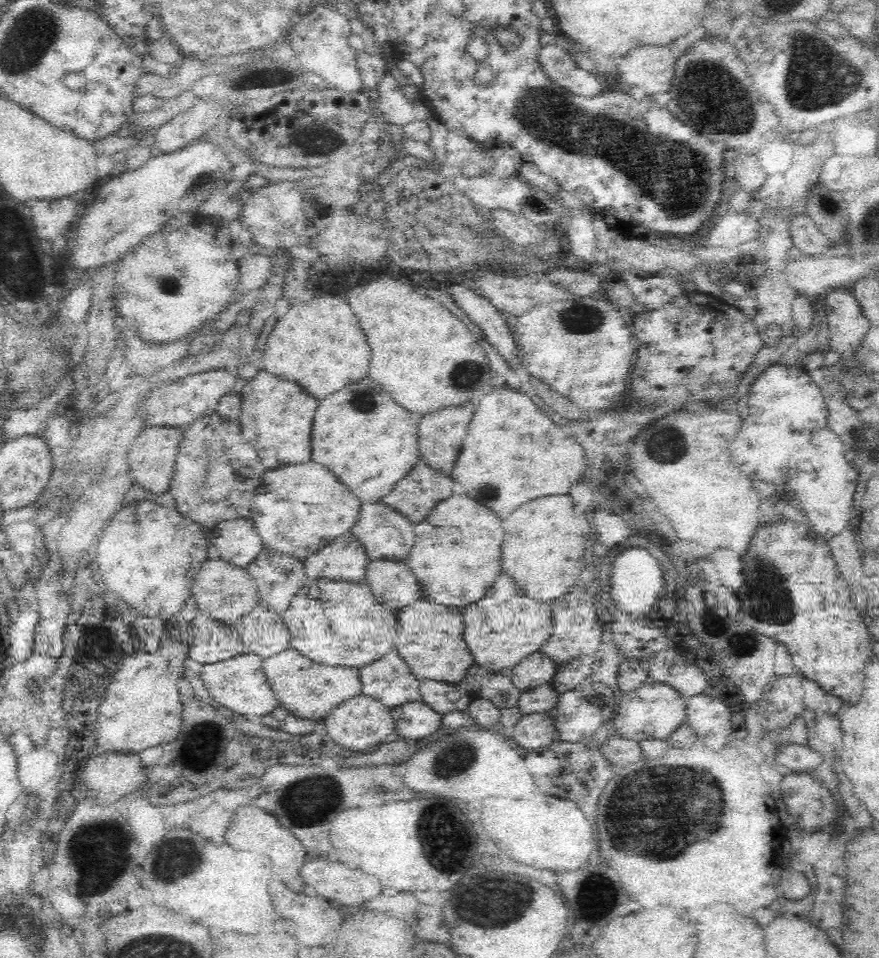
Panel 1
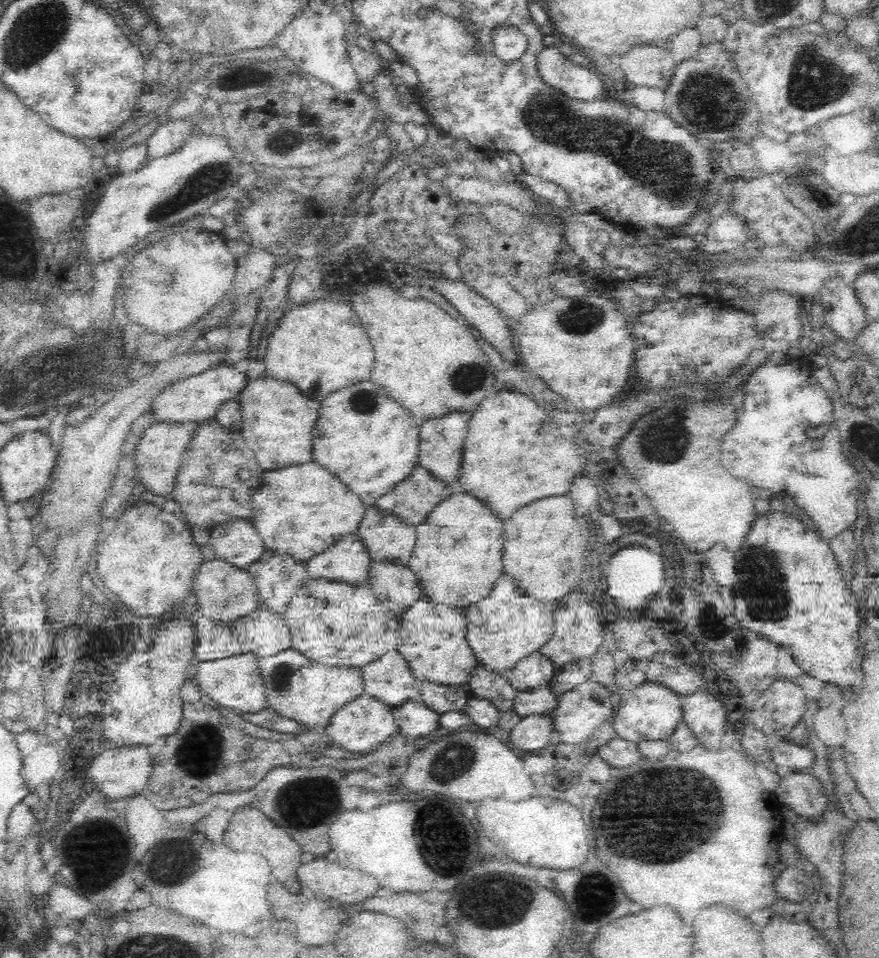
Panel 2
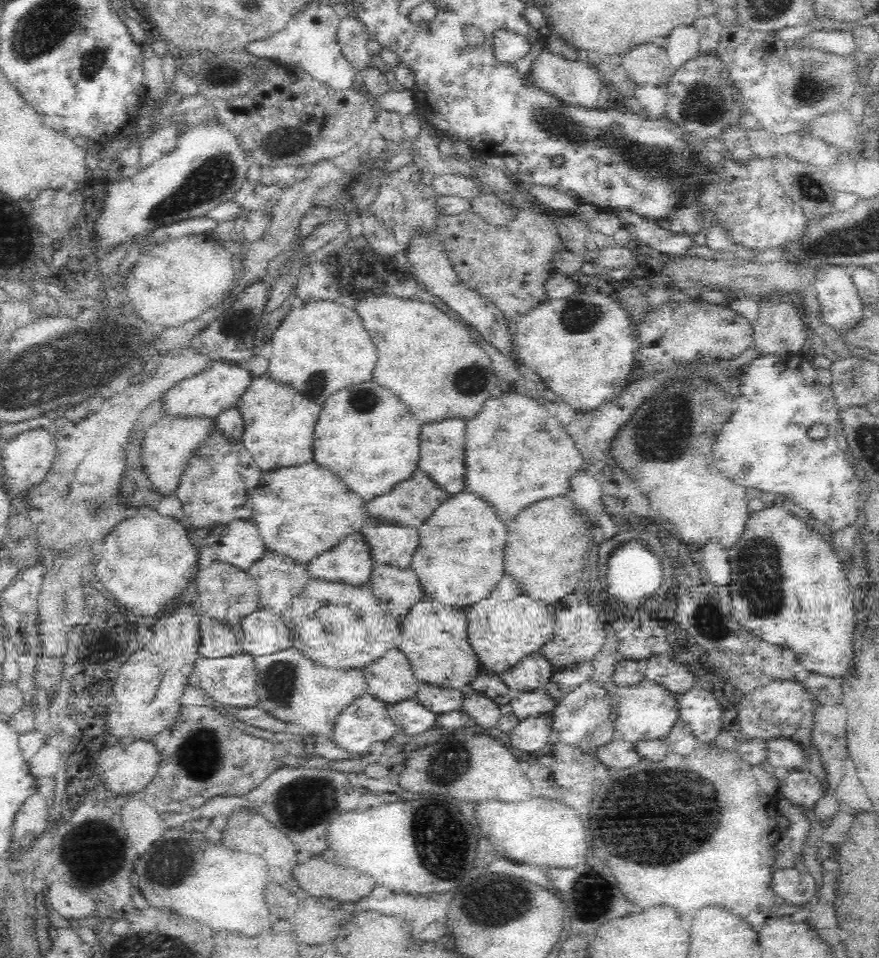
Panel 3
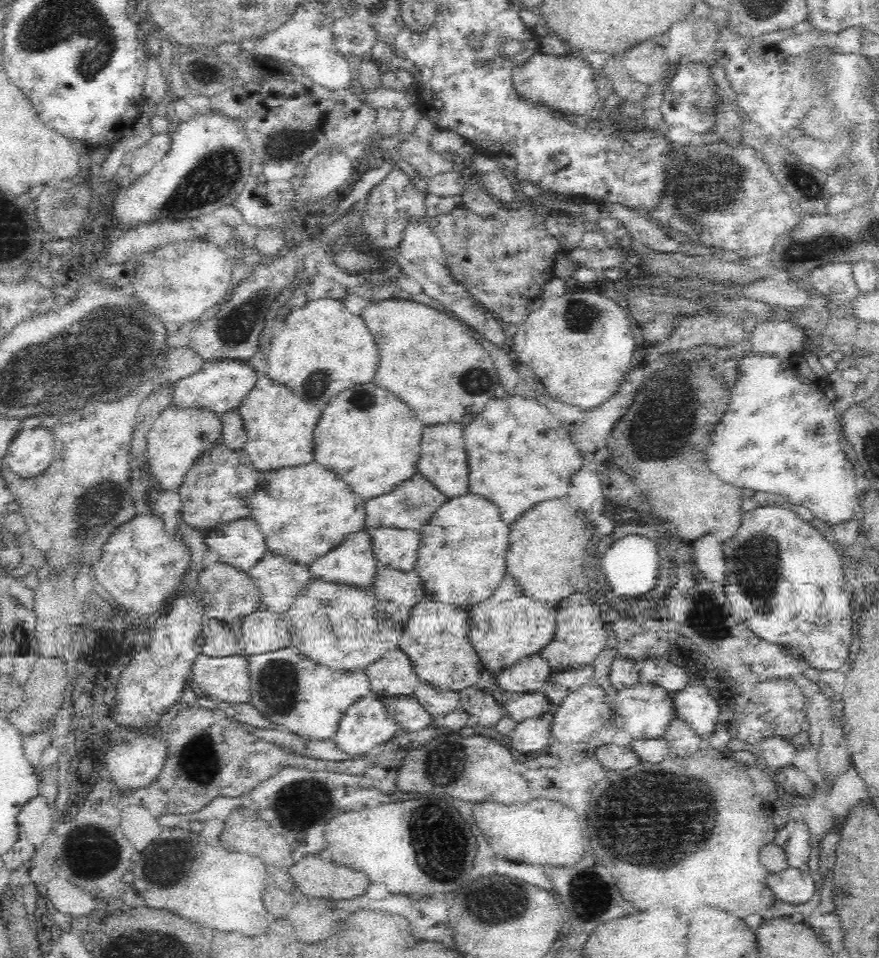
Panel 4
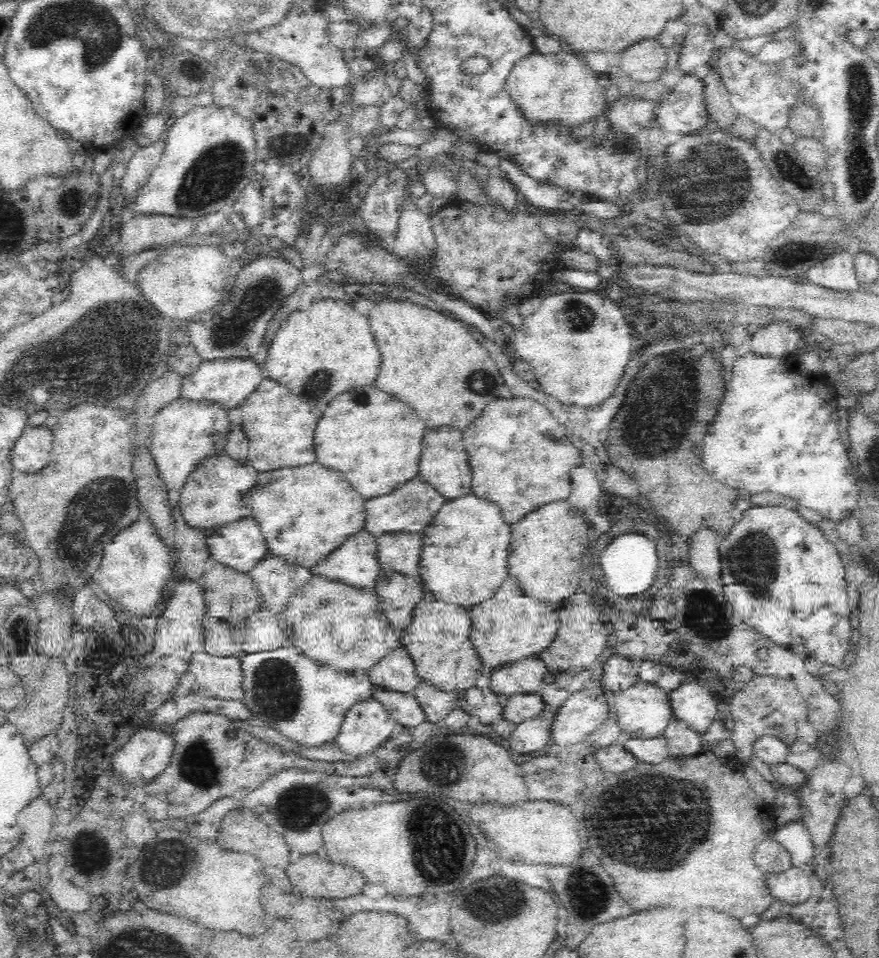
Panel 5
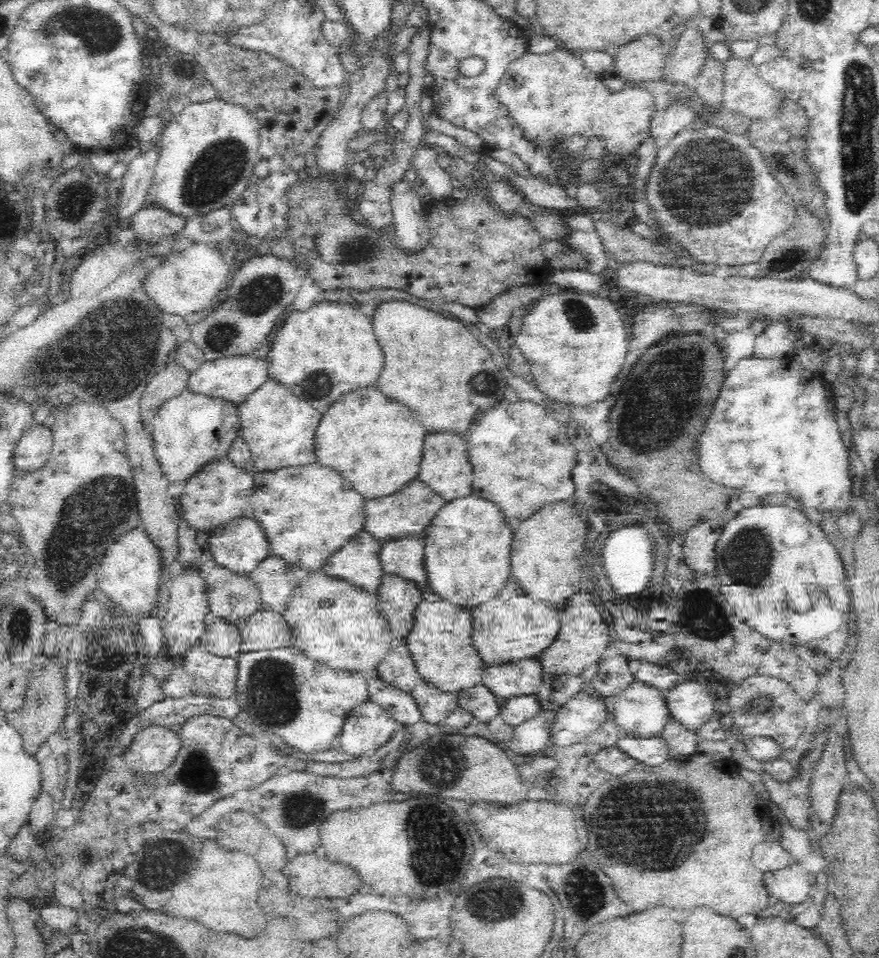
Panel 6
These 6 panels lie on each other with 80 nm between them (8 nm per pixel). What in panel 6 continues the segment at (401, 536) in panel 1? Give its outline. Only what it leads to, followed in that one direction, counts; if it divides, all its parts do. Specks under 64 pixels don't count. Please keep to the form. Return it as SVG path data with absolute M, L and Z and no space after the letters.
M406 536L384 541L381 544L379 559L384 573L404 576L406 580L416 580L420 588L426 584L424 574L424 540Z

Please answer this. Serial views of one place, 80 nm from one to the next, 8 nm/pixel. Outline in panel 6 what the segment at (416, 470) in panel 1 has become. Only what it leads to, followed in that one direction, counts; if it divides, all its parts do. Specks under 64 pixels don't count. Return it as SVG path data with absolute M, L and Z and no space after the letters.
M412 480L400 492L390 496L379 496L366 502L366 530L374 534L381 542L396 539L396 536L422 534L430 524L432 516L446 504L442 496L438 496L432 488L422 480Z

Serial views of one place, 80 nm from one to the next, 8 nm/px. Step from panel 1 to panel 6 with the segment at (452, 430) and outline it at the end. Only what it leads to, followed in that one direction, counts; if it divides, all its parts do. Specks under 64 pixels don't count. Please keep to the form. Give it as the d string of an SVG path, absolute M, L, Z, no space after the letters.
M436 432L428 434L424 440L424 456L420 462L420 480L428 484L434 492L446 500L472 494L472 466L468 462L468 452L464 438L456 432Z

